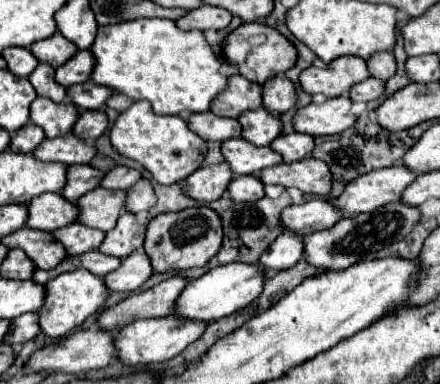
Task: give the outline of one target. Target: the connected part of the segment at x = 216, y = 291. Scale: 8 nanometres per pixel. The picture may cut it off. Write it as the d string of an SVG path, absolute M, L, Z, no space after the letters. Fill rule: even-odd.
M229 263L215 267L207 273L203 273L199 279L193 279L185 285L183 293L177 297L173 315L179 319L189 321L217 321L221 317L227 317L235 311L245 309L257 295L263 291L265 275L259 265L243 265L243 263Z

